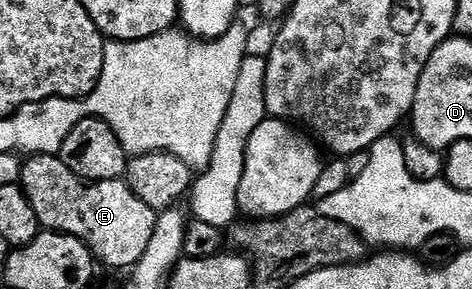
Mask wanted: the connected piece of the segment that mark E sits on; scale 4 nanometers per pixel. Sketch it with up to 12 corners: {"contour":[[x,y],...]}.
{"contour":[[58,155],[18,184],[45,230],[131,270],[157,210],[123,179],[85,183]]}

